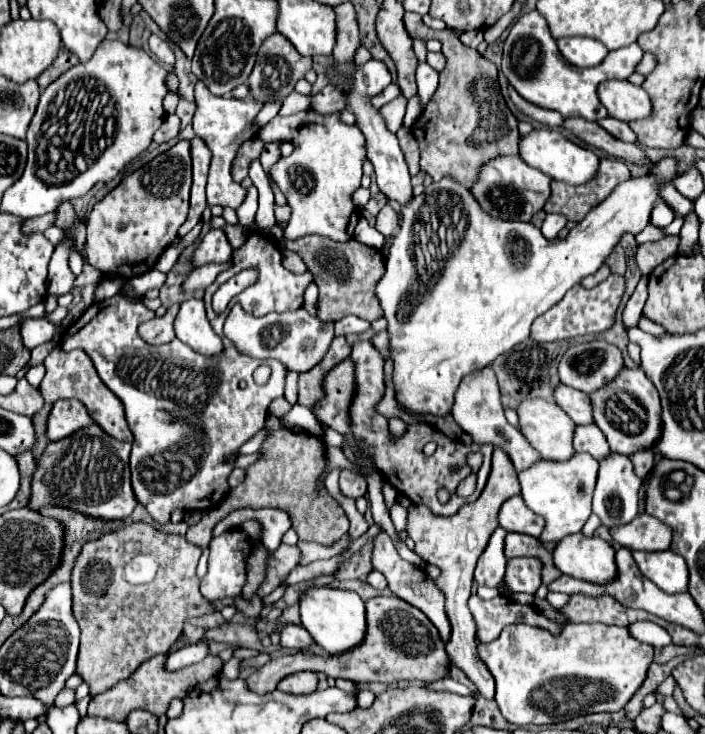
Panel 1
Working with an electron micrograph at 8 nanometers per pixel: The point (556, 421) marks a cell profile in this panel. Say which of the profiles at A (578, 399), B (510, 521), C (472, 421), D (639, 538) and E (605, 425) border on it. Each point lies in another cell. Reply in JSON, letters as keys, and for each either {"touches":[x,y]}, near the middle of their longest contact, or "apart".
{"A":{"touches":[565,412]},"B":"apart","C":{"touches":[530,443]},"D":"apart","E":"apart"}

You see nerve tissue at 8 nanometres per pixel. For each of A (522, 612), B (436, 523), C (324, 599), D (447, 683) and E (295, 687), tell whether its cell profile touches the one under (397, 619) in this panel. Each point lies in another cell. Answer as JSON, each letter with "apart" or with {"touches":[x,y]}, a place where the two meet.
{"A":"apart","B":{"touches":[447,653]},"C":{"touches":[364,637]},"D":{"touches":[439,679]},"E":{"touches":[295,673]}}

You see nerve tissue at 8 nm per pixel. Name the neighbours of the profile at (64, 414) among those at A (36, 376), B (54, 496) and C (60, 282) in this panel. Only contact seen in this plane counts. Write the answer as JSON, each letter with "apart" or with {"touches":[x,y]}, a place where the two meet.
{"A":"apart","B":{"touches":[72,433]},"C":"apart"}

